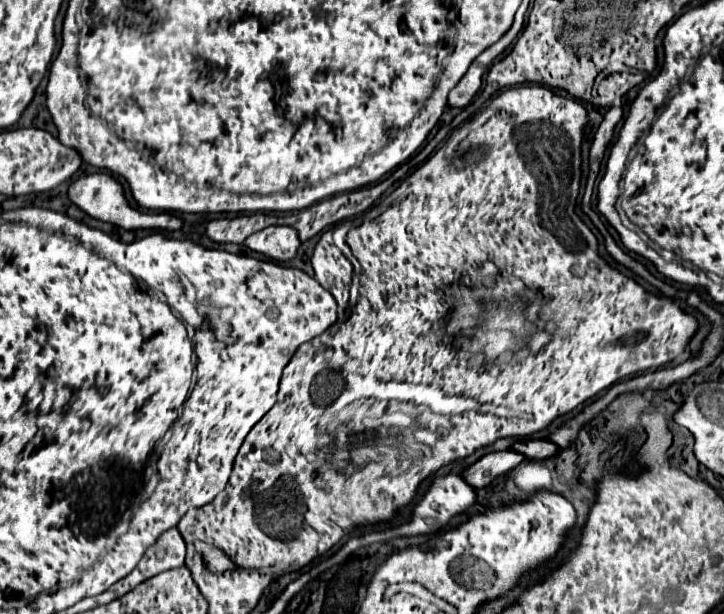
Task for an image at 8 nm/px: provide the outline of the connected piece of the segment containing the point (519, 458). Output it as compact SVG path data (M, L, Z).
M491 452L487 456L483 456L481 460L477 460L473 466L469 466L463 472L463 478L475 486L475 488L485 488L489 486L495 478L511 472L513 468L517 468L521 462L525 460L523 454L519 452Z

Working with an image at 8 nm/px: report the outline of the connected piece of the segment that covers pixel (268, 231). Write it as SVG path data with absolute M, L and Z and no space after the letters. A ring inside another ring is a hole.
M267 226L265 230L259 230L245 240L247 248L279 262L291 260L297 254L299 244L297 230L291 226Z

